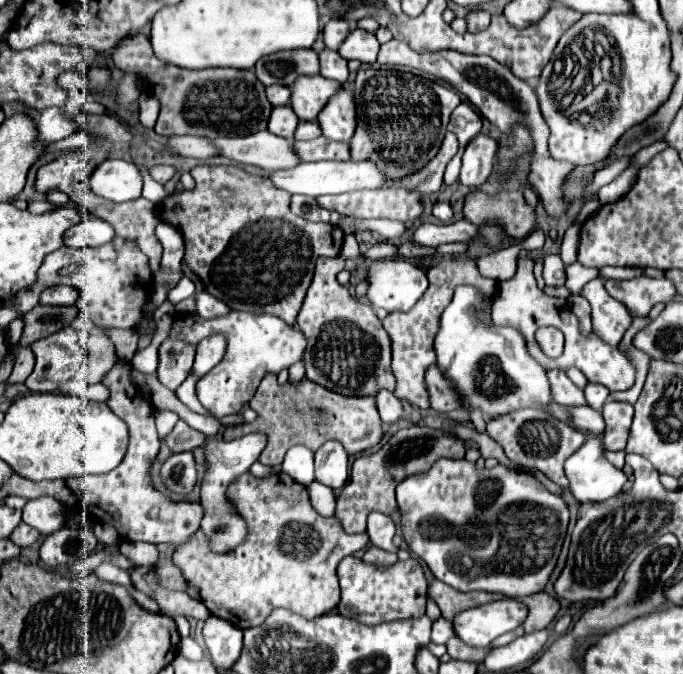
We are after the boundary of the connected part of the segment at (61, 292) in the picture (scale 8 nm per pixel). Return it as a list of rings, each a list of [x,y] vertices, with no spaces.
[[[66,285],[50,287],[48,291],[44,291],[44,295],[40,295],[40,303],[42,305],[58,305],[58,307],[74,305],[76,303],[76,289],[70,289]]]

